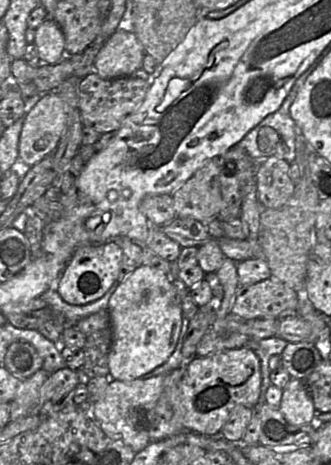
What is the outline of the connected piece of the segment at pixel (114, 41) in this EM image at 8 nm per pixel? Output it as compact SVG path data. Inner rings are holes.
M117 29L99 50L94 71L103 79L132 76L142 67L144 55L143 45L133 30Z

